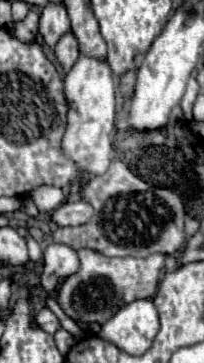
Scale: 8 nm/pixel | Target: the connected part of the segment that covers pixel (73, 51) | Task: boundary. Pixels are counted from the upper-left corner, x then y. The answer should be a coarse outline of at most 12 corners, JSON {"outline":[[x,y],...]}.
{"outline":[[71,31],[55,45],[55,57],[63,71],[69,71],[79,57]]}

